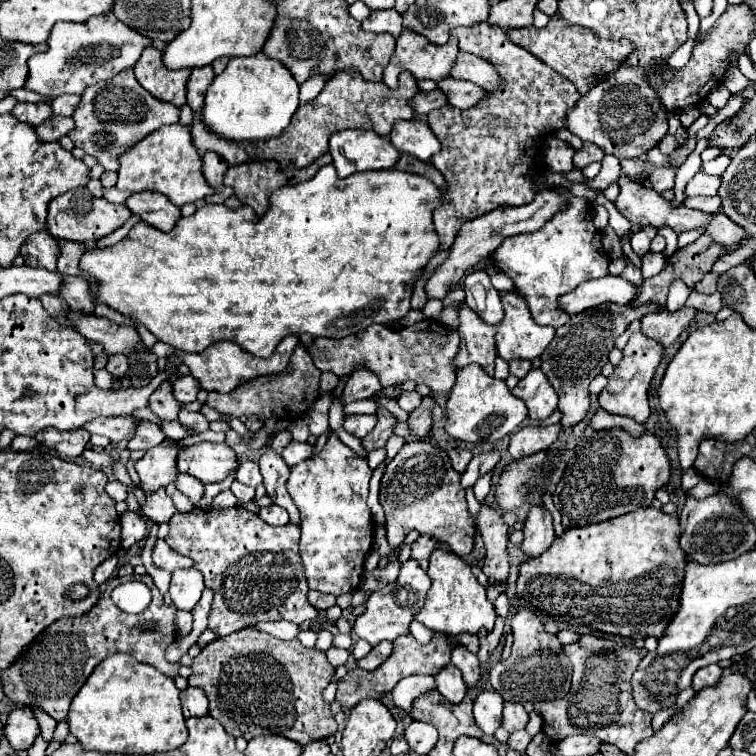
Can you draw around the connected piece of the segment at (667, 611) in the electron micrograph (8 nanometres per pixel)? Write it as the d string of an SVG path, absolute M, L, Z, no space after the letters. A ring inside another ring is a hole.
M645 507L645 509L635 509L633 513L625 513L625 517L615 517L613 521L601 521L601 525L587 525L587 527L573 527L573 529L565 529L563 535L559 535L553 545L537 555L531 557L529 561L519 565L519 577L517 577L517 597L529 601L529 605L539 611L541 615L553 619L559 623L559 627L569 627L569 629L577 629L577 627L589 627L595 631L603 631L603 633L615 633L627 639L645 639L647 635L653 637L661 637L669 619L675 615L677 611L677 601L679 601L679 593L681 593L681 581L683 581L683 571L685 571L685 553L681 553L679 547L679 521L675 515L665 515L661 509L655 507Z

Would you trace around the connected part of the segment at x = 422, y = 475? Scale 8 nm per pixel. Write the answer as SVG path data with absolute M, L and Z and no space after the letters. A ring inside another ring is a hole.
M425 441L419 443L405 443L403 449L391 459L391 463L385 469L385 475L381 479L381 493L379 493L379 503L385 509L385 529L387 529L387 541L391 547L399 547L403 537L411 531L417 529L421 535L431 535L441 543L447 543L453 553L459 557L467 555L473 549L473 535L475 535L475 525L467 513L467 501L465 501L465 491L459 485L459 473L451 467L451 461L447 453L439 445L431 445Z

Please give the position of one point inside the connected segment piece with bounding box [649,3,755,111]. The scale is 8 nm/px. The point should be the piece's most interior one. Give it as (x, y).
(730, 35)

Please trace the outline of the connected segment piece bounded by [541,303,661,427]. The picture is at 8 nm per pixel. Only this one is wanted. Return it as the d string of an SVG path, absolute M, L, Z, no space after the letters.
M599 305L587 311L581 311L569 319L569 323L561 325L555 333L555 339L541 355L541 369L549 377L553 389L559 395L559 411L563 413L561 425L569 427L585 419L589 411L589 383L593 377L601 373L601 367L607 363L607 353L613 349L613 341L629 327L631 321L641 319L647 313L659 313L657 305Z

